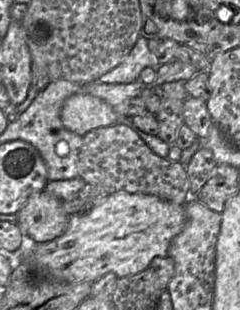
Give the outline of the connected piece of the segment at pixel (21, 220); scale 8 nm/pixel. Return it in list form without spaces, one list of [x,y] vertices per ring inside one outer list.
[[[41,190],[31,194],[17,213],[18,226],[35,243],[61,236],[67,229],[69,216],[60,200]]]

